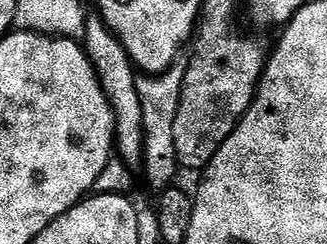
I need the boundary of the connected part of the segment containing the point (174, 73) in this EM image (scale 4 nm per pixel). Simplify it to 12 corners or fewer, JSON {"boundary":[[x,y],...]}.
{"boundary":[[176,62],[137,80],[142,172],[158,190],[181,172],[173,126],[187,73]]}

